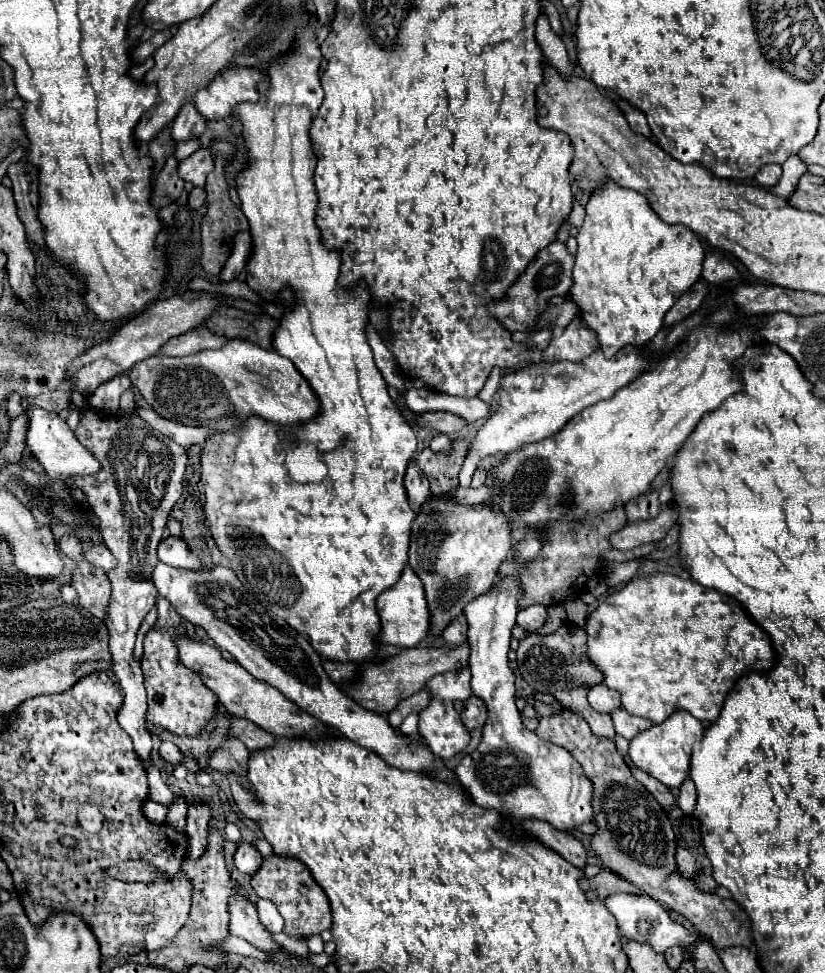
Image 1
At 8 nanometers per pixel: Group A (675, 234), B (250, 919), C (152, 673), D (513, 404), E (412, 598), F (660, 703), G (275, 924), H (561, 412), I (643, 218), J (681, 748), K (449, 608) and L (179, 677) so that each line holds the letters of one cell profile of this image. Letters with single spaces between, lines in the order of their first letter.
A I
B
C L
D H
E
F
G
J
K

